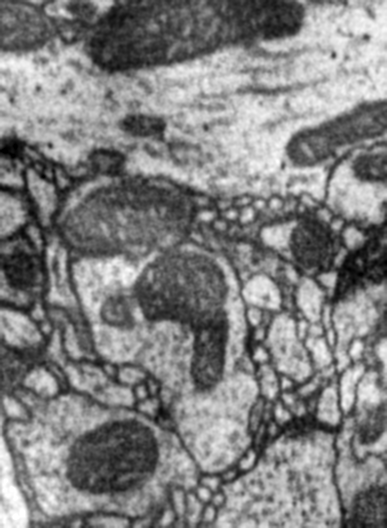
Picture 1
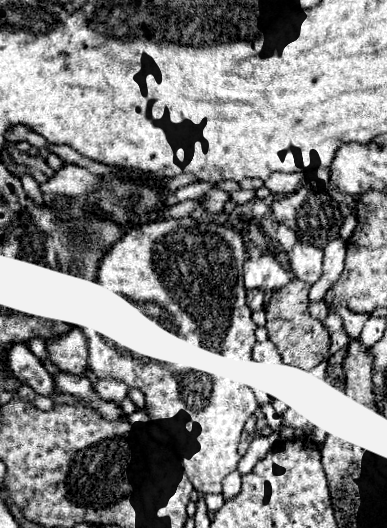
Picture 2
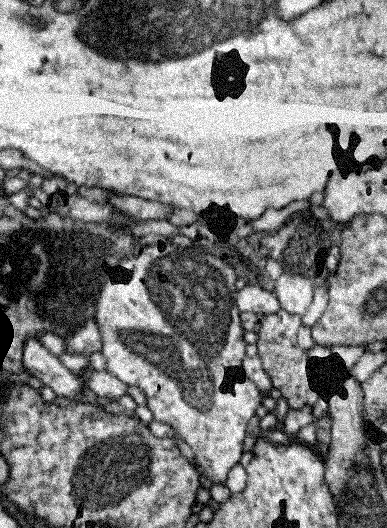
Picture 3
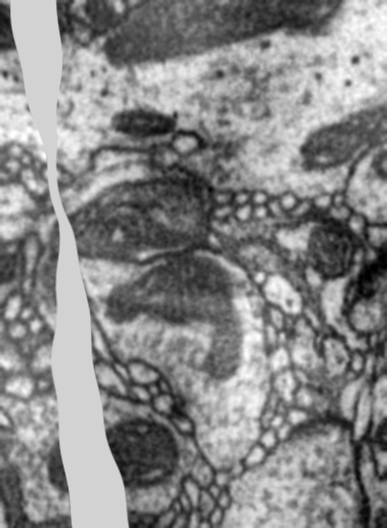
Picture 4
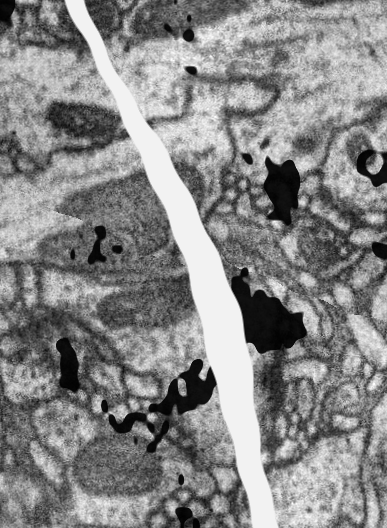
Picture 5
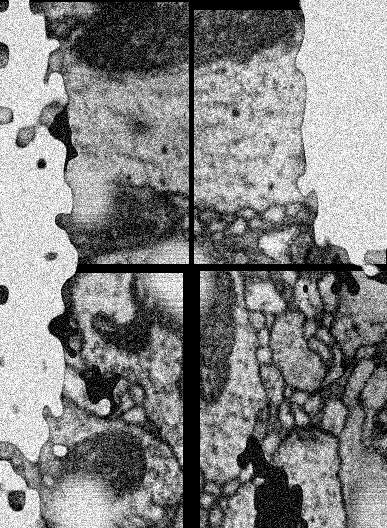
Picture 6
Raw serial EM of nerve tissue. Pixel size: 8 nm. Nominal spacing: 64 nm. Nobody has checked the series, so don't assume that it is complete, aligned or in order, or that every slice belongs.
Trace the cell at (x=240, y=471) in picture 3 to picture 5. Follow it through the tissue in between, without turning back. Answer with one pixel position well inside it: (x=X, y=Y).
(x=284, y=451)

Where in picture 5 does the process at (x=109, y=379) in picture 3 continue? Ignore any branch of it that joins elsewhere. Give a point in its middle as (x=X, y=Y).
(x=143, y=387)

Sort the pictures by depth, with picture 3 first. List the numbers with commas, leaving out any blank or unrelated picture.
3, 2, 6, 1, 4, 5

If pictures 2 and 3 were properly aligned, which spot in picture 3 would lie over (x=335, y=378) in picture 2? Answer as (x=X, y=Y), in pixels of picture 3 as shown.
(x=327, y=417)

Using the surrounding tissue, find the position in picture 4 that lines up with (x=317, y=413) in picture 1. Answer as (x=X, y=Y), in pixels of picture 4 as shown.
(x=335, y=410)

